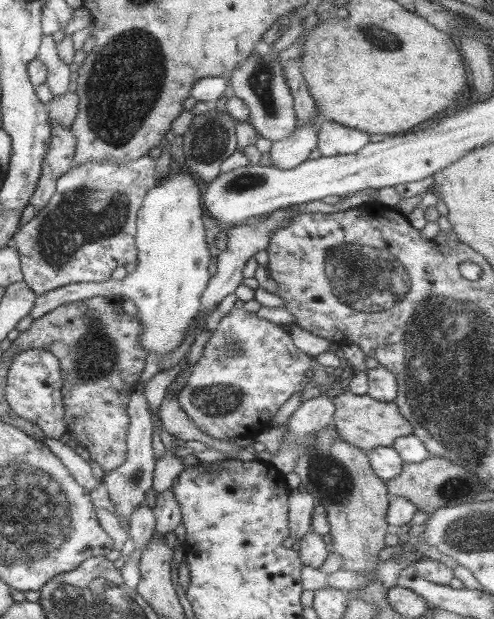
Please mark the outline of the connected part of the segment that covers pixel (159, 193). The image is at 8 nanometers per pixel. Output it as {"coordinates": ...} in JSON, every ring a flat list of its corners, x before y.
{"coordinates":[[188,168,176,169,167,176,160,178,154,189,146,193,140,210,137,213,137,232,135,244,138,248,137,261,134,267,128,271,122,280,110,278,103,282,75,283,57,287,52,291,41,294,36,298,32,312,29,314,32,320,39,319,51,313,60,305,83,302,86,298,92,297,118,297,122,296,131,299,138,310,137,319,141,324,142,333,139,334,138,344,146,353,154,353,158,358,159,366,163,363,166,353,174,352,185,341,185,334,195,321,202,309,201,298,204,289,210,281,208,265,211,263,211,255,206,242,206,230,202,216,204,213,202,203,203,186,201,182,191,173]]}

